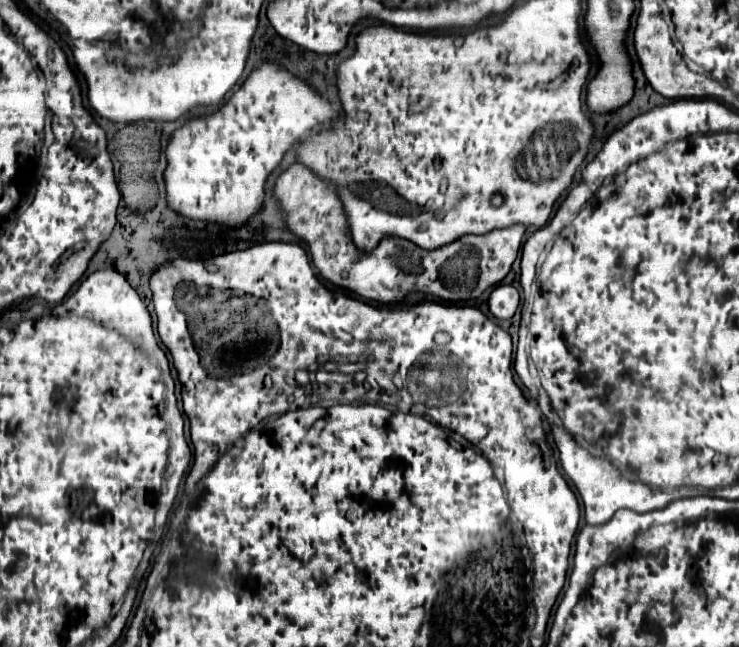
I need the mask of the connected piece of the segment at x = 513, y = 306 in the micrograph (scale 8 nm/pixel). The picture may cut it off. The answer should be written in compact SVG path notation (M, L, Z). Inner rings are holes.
M499 284L489 298L489 310L497 318L511 318L519 306L519 292L515 286Z

